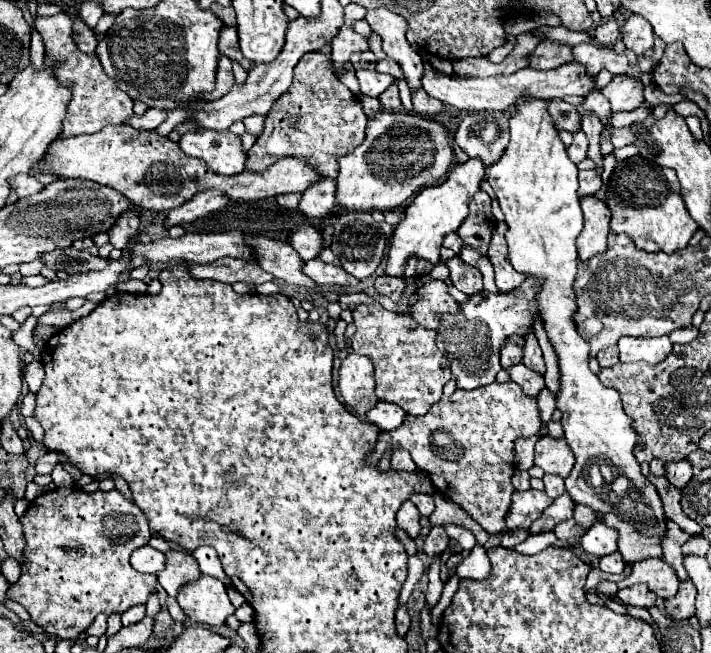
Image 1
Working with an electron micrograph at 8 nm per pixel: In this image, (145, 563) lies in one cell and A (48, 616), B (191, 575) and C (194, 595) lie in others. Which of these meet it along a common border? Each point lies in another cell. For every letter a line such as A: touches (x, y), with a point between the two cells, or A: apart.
A: touches (133, 566)
B: touches (164, 564)
C: apart

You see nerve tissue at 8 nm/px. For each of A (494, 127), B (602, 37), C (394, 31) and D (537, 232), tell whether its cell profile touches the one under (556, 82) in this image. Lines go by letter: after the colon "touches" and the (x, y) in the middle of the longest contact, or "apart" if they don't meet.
A: touches (483, 111)
B: apart
C: touches (422, 75)
D: touches (529, 97)

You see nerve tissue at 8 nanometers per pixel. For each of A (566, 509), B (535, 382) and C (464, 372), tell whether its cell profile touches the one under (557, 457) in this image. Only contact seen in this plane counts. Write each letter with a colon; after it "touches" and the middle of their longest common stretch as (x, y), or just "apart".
A: apart
B: apart
C: apart

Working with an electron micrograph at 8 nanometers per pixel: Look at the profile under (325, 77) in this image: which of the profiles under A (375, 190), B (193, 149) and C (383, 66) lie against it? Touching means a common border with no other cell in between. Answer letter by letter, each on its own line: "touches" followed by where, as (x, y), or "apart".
A: touches (352, 148)
B: touches (245, 161)
C: apart

